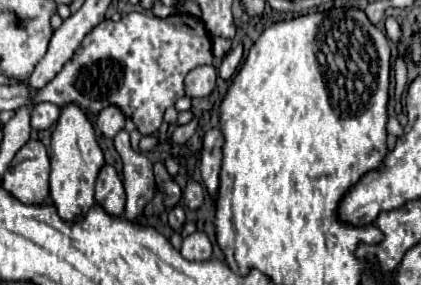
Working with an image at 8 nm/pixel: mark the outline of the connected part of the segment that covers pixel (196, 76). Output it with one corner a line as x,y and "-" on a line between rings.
202,65
202,67
196,67
188,73
184,85
186,85
186,95
188,97
206,97
210,95
210,91
214,89
214,83
216,83
216,77
218,77
218,71
214,65

